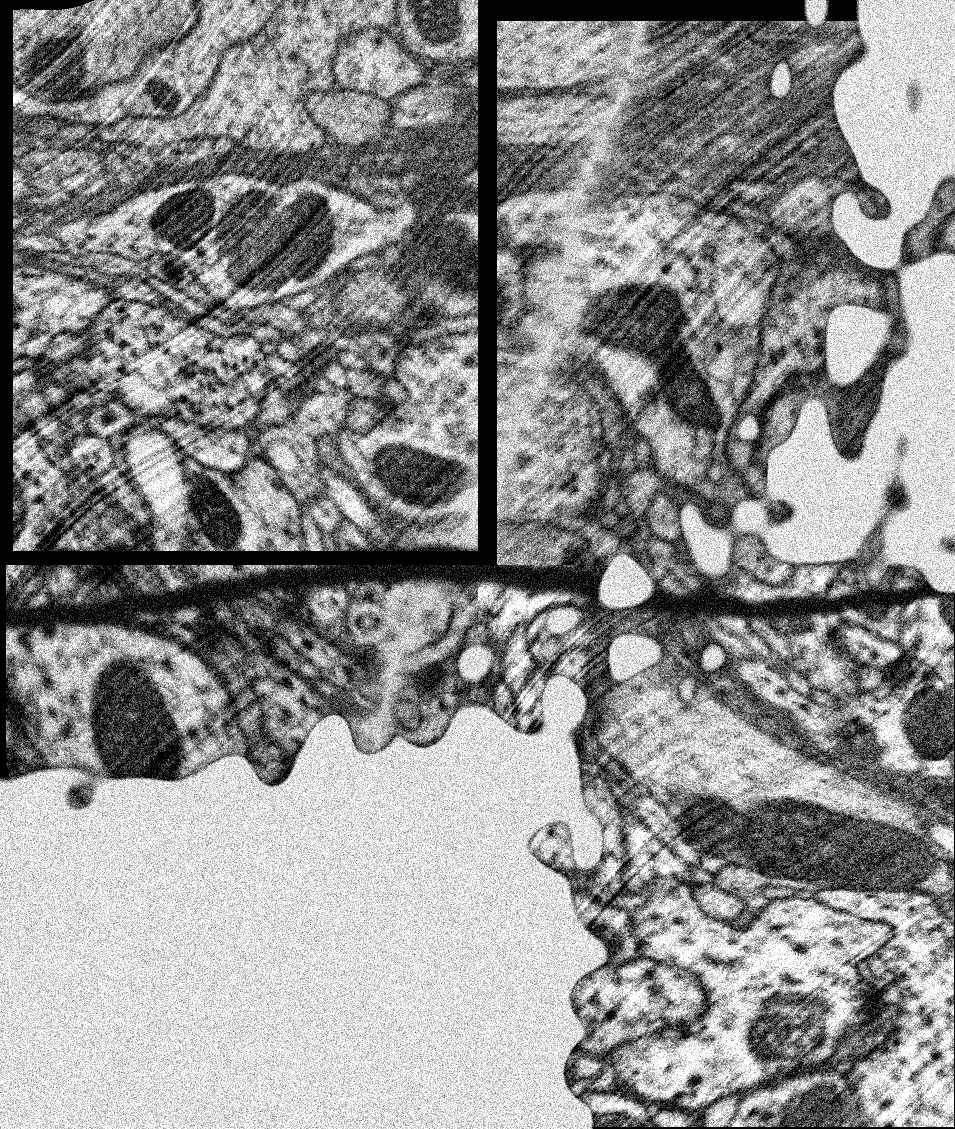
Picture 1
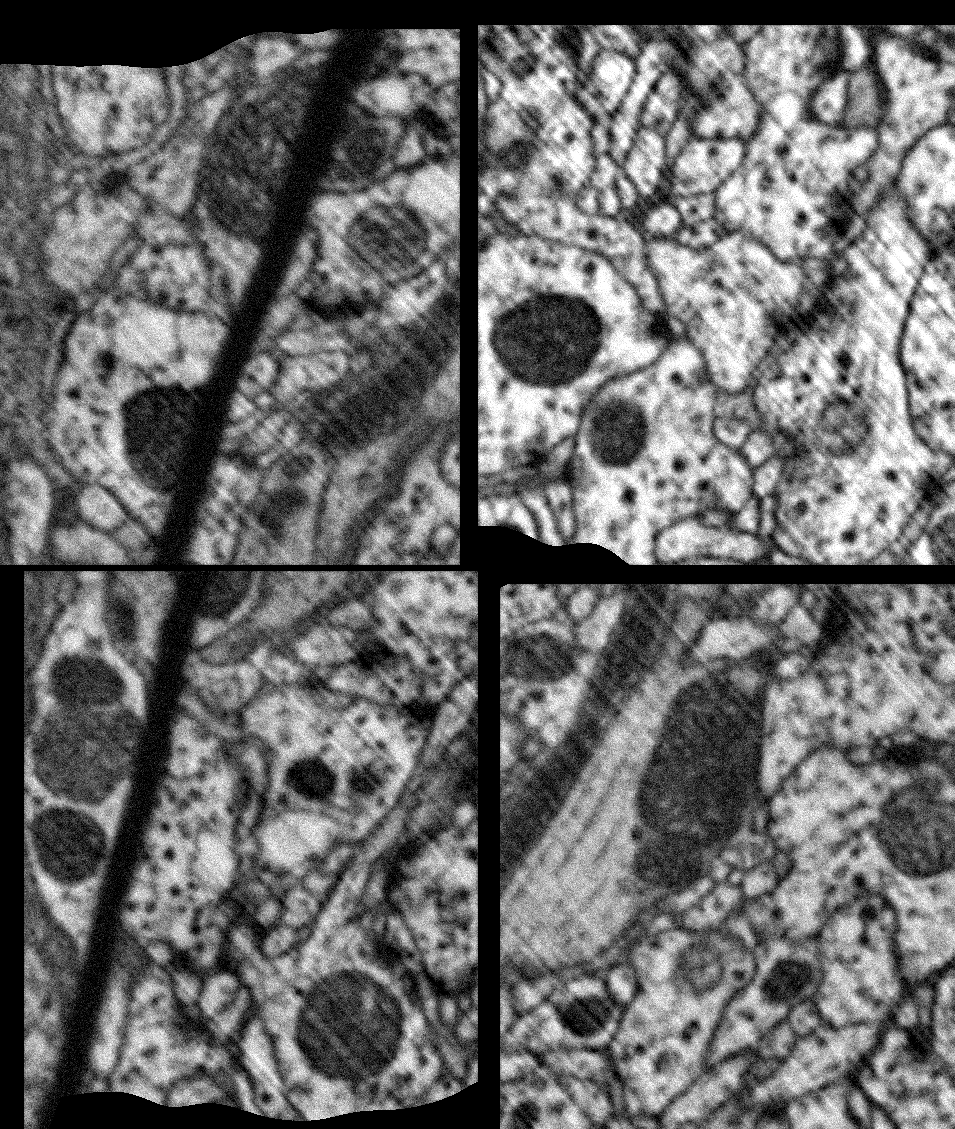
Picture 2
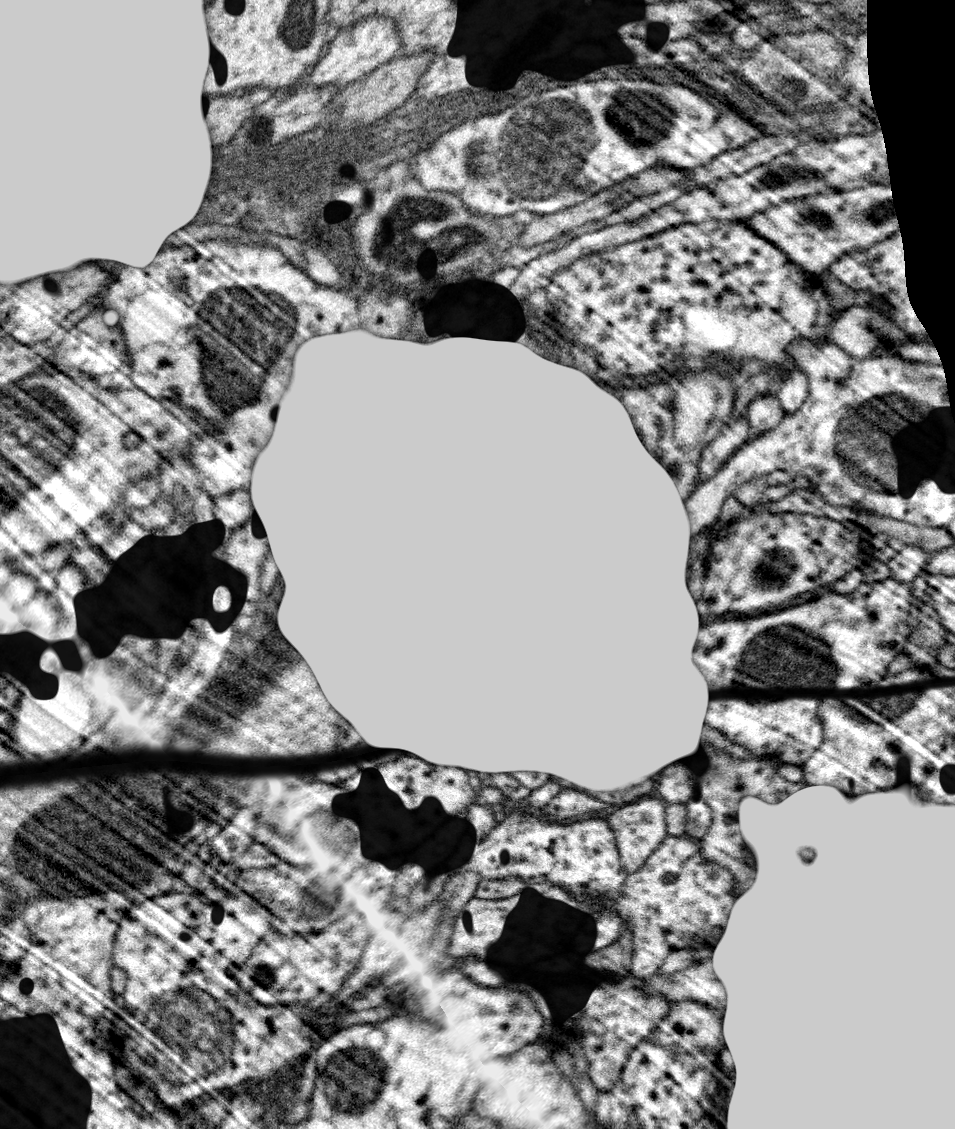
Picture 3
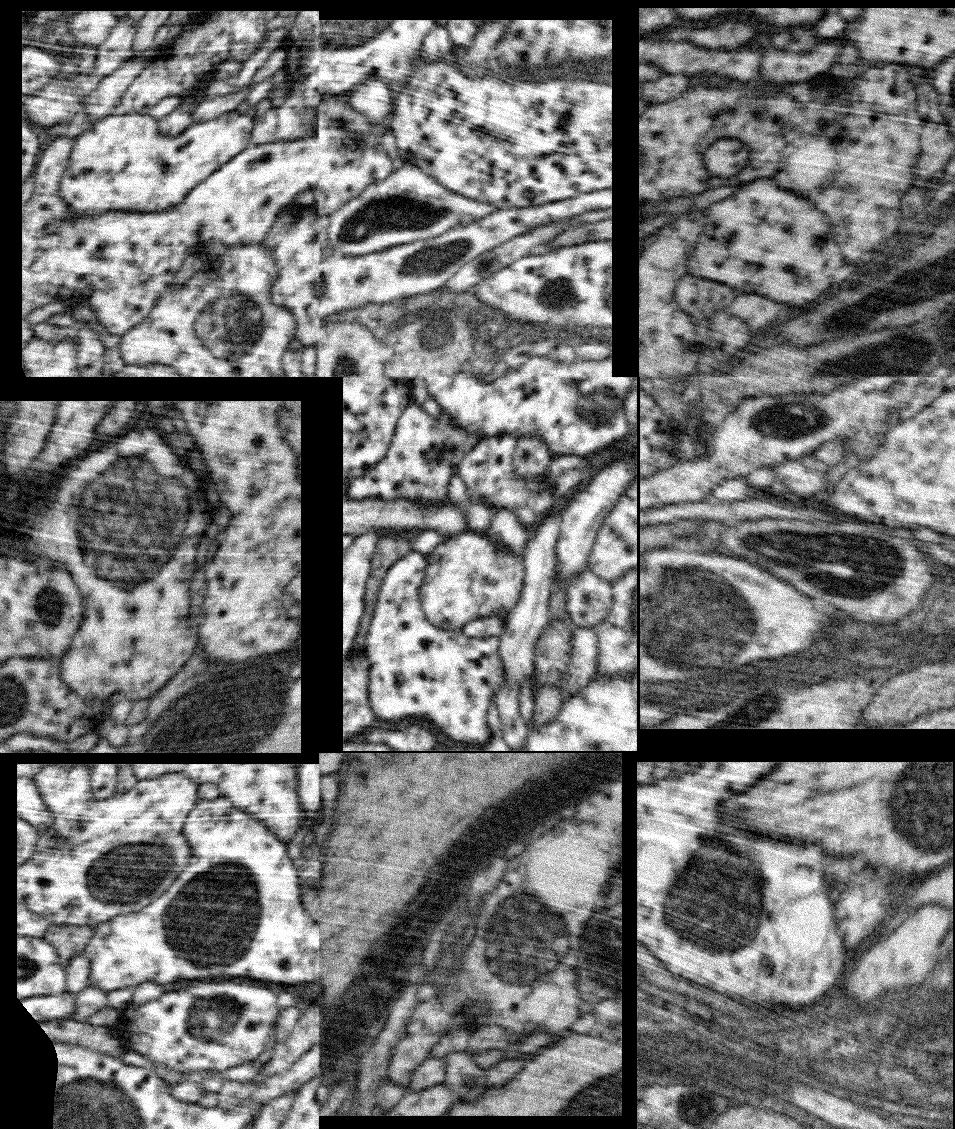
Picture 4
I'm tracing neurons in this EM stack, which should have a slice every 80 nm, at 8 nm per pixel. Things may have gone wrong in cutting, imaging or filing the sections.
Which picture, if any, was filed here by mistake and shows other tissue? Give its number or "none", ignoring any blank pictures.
none

